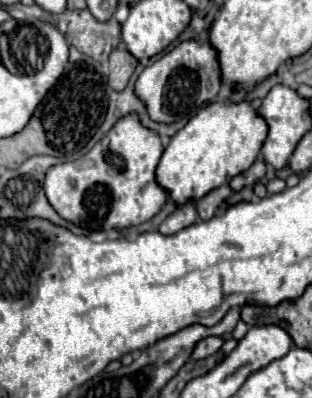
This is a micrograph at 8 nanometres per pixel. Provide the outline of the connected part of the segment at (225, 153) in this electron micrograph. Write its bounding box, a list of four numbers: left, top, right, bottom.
[156,102,266,206]

